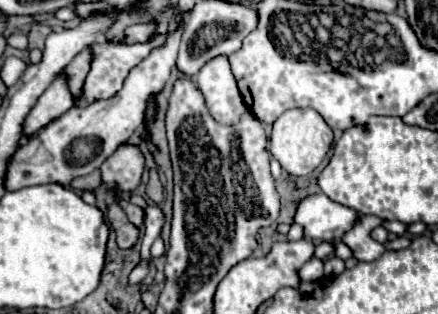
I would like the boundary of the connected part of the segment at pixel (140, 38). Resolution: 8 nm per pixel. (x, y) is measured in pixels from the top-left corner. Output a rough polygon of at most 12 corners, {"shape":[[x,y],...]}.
{"shape":[[156,21],[136,23],[124,31],[122,43],[148,43]]}

